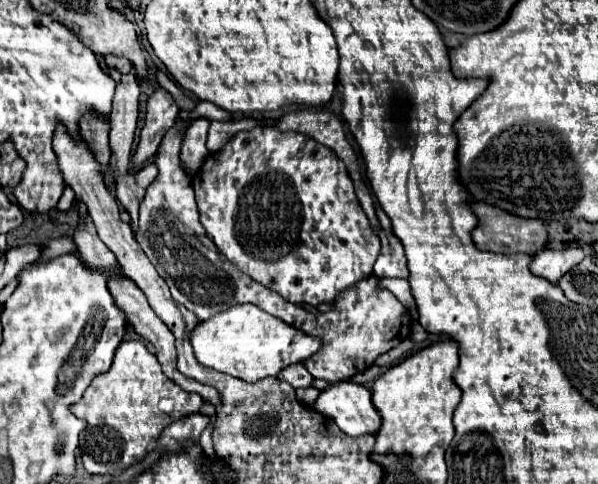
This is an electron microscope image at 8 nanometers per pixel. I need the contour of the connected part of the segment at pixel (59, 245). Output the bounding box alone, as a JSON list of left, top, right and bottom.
[37,237,77,262]

